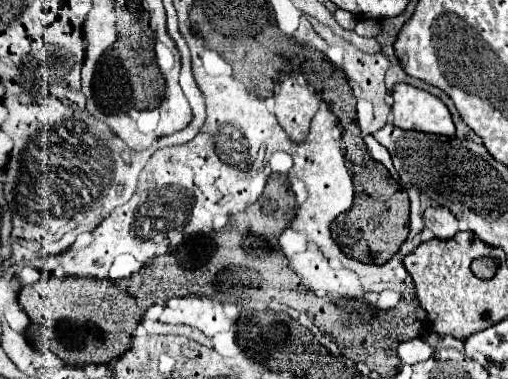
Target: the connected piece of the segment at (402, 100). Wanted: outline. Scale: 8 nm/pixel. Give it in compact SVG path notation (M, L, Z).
M396 84L392 98L392 116L398 128L444 136L454 134L452 116L440 98L408 84Z

